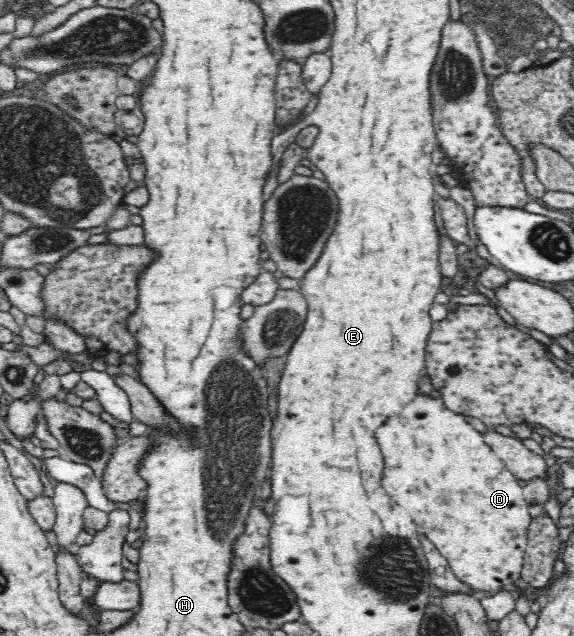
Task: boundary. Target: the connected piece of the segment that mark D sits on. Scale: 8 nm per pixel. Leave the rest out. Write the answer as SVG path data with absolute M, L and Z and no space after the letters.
M418 393L414 401L410 401L402 413L398 413L398 417L400 419L388 419L386 425L376 429L378 445L386 457L382 485L388 495L394 497L398 505L402 505L415 523L420 525L419 533L436 545L460 581L474 591L480 591L481 596L502 589L515 592L515 588L520 586L527 532L533 520L517 477L510 473L506 464L484 441L483 434L475 430L466 418L448 409L441 398L434 399Z

